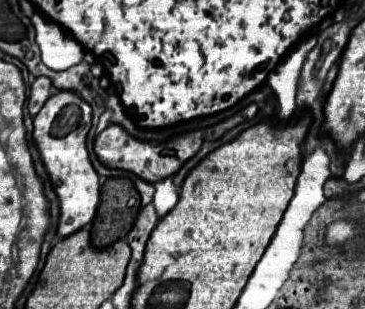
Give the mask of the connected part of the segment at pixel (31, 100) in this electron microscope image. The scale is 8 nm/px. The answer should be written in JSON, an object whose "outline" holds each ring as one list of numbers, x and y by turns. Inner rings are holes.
{"outline":[[36,77,36,81,30,87,30,97,28,97,28,111,30,115,36,115,44,101,50,97,52,91,52,81,48,77]]}

